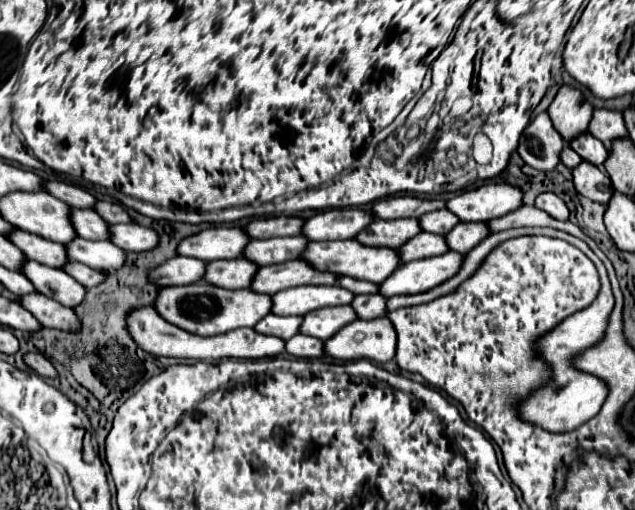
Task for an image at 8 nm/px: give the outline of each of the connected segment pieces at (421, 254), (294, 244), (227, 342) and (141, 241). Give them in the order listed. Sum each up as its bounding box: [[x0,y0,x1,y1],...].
[[399,232,445,262],[245,236,311,266],[127,308,285,360],[109,224,161,252]]

